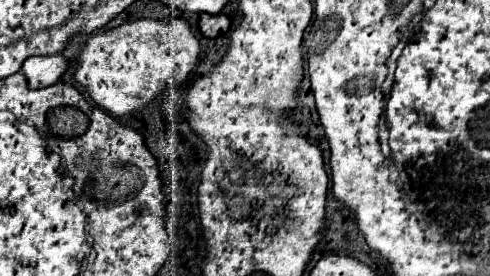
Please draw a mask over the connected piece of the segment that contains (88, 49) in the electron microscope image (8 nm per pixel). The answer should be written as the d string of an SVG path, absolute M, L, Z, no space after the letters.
M142 18L92 36L78 58L74 80L88 90L92 100L102 110L124 118L136 110L142 110L158 92L166 88L166 82L171 80L173 89L180 88L195 69L198 52L198 40L184 19Z

